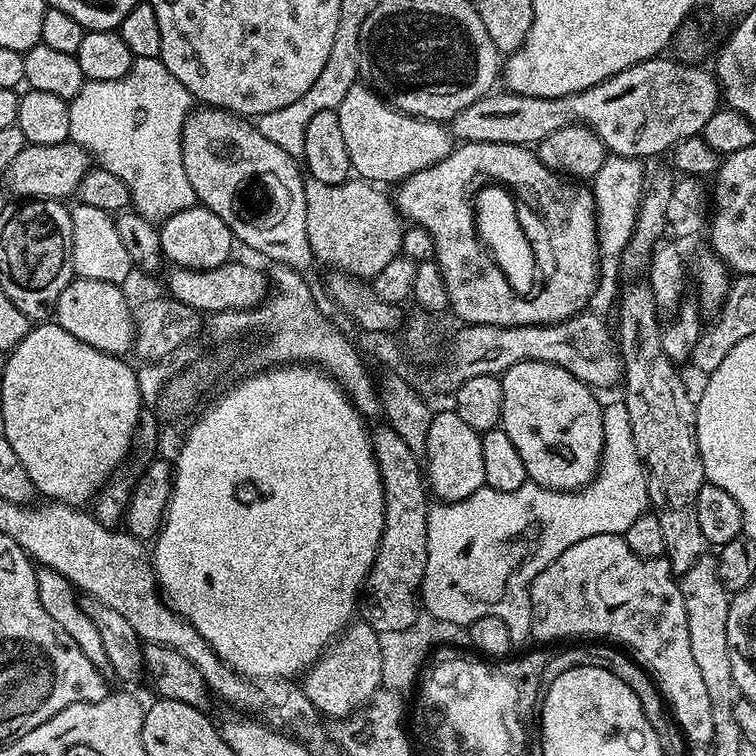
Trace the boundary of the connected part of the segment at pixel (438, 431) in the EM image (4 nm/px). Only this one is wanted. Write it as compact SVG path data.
M454 410L448 412L437 411L430 422L428 431L428 445L423 455L426 460L426 480L431 491L437 492L439 499L444 502L470 498L478 489L485 487L482 467L481 433L475 432Z

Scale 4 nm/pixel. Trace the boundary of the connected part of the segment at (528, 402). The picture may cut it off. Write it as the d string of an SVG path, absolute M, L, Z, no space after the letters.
M518 362L518 366L510 366L502 373L500 381L502 382L500 427L504 429L506 438L510 438L510 442L514 442L518 455L522 458L522 466L526 466L529 481L543 488L558 490L559 492L575 492L577 488L584 488L588 485L596 477L596 472L600 468L600 458L604 455L604 431L602 430L604 409L601 401L596 401L597 393L578 378L574 378L574 374L570 374L570 370L562 370L562 366L554 366L550 362Z

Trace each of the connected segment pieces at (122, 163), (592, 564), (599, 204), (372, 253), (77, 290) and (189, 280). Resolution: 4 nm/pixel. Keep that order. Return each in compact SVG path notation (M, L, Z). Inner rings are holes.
M135 57L130 70L122 78L110 82L90 80L68 105L70 110L70 140L80 144L88 155L98 161L99 167L118 174L132 195L131 207L147 220L163 222L178 210L197 207L194 187L186 176L183 165L183 126L194 111L194 98L159 58Z
M594 534L574 542L566 554L558 554L538 578L534 578L530 590L532 603L532 634L535 640L568 640L571 636L596 636L597 641L611 642L627 650L636 663L650 673L659 688L661 696L670 705L671 719L675 720L685 741L689 745L711 745L714 725L710 714L710 699L702 682L701 670L694 662L690 650L689 627L687 626L686 605L680 593L677 577L673 575L670 562L664 556L643 560L624 541L623 536Z
M608 154L601 169L590 180L590 191L596 203L596 243L600 246L601 257L616 256L627 249L632 231L636 225L636 216L640 213L640 202L645 195L644 164L639 159Z
M311 178L304 181L306 196L306 234L310 250L317 261L329 264L329 269L347 272L357 278L371 278L379 274L394 258L401 255L400 247L406 227L396 210L393 197L377 185L359 178L349 178L343 184L327 184Z
M74 278L58 298L55 323L66 330L66 334L74 334L78 342L86 342L86 346L94 346L94 350L102 350L111 356L123 357L128 354L124 352L133 351L136 339L134 308L131 303L128 305L124 290L119 284Z
M229 262L210 270L173 267L168 276L167 295L173 300L190 306L195 312L211 314L229 310L251 310L270 292L270 280L248 264Z

